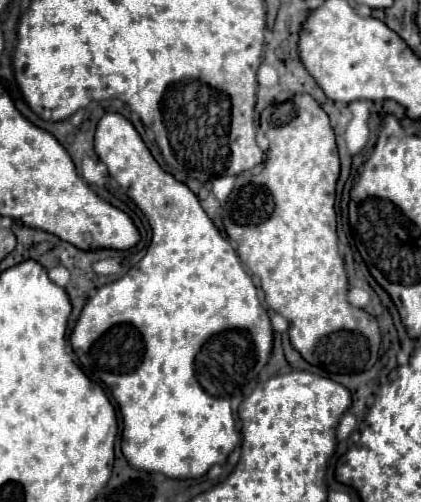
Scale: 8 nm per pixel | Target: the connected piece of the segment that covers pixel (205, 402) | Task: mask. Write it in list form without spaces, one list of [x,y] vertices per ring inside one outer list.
[[[106,113],[98,127],[96,127],[96,137],[94,137],[94,151],[98,155],[98,159],[108,167],[108,173],[112,179],[116,179],[116,183],[120,185],[120,189],[138,205],[138,209],[148,217],[148,223],[152,227],[152,241],[148,247],[148,253],[144,255],[144,259],[140,263],[136,263],[124,277],[102,285],[84,305],[72,333],[70,333],[70,345],[84,369],[84,373],[94,379],[104,383],[112,397],[116,399],[120,413],[122,413],[122,453],[128,461],[130,467],[134,469],[142,469],[142,471],[152,471],[152,473],[162,473],[170,479],[196,479],[202,477],[212,465],[224,465],[230,451],[238,445],[238,433],[234,429],[234,415],[232,415],[232,401],[236,397],[240,397],[240,393],[244,391],[244,385],[250,385],[252,379],[256,379],[270,357],[270,349],[272,349],[272,327],[270,327],[270,319],[266,309],[262,307],[260,299],[258,299],[258,291],[250,279],[250,275],[246,273],[244,265],[240,263],[240,257],[236,255],[236,251],[232,249],[232,245],[220,235],[220,231],[214,227],[214,223],[208,219],[208,215],[204,213],[204,209],[198,203],[198,197],[180,181],[176,181],[170,173],[166,173],[150,155],[148,147],[144,145],[144,141],[140,139],[138,131],[132,127],[132,123],[128,119],[124,119],[120,113]]]

